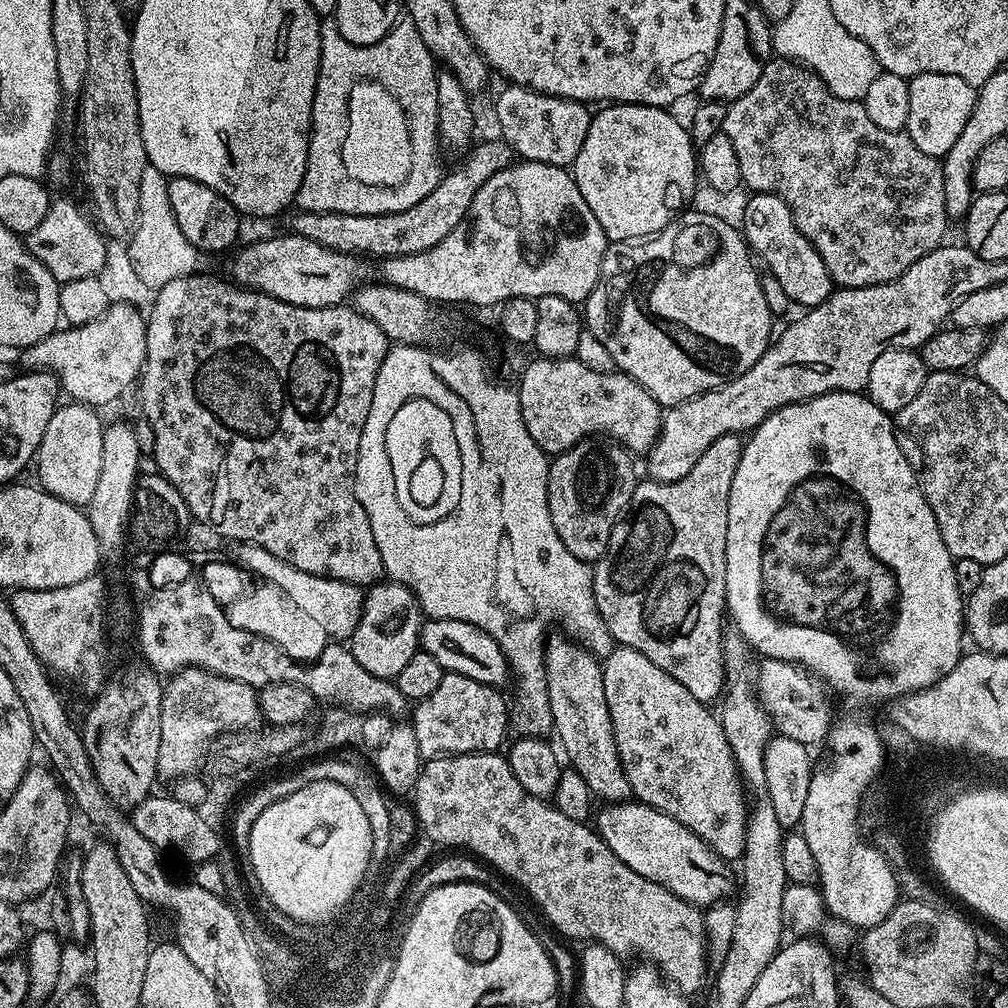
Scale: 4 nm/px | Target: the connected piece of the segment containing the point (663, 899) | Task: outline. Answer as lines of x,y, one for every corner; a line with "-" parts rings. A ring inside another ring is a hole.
499,751
463,752
457,756
445,754
425,759
418,774
418,782
414,789
415,796
416,816
420,819
421,826
424,827
421,828
423,835
429,836
433,845
449,844
452,848
469,848
472,851
469,853
473,857
479,858
483,863
499,872
501,876
511,881
513,885
523,889
529,901
535,907
536,904
540,907
541,914
557,928
555,931
561,937
569,936
569,938
564,937
569,941
584,940
583,942
601,944
606,946
606,950
610,950
614,955
621,958
628,958
628,955
641,956
644,959
641,961
659,968
661,976
676,991
683,994
691,994
690,992
696,992
703,986
704,979
708,976
708,964
710,965
709,957
706,955
704,912
697,905
678,898
678,894
666,890
658,882
650,882
650,878
642,878
642,874
634,874
634,870
630,870
630,866
626,866
626,862
622,862
622,858
618,858
618,854
614,854
614,850
610,850
610,846
606,846
606,842
600,837
595,827
582,822
574,822
574,818
566,818
566,814
558,811
548,800
540,800
536,796
526,794
526,790
522,790
518,778
514,778
514,770
510,770
507,755
501,754

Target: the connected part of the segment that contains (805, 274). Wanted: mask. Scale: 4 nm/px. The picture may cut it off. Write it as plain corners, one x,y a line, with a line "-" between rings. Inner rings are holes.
752,192
749,197
744,204
742,235
749,249
758,257
759,263
761,265
764,263
768,267
765,268
767,275
778,278
778,283
782,286
782,290
786,290
793,305
801,304
801,309
817,308
819,304
826,302
826,298
834,291
832,275
826,270
826,262
822,262
822,254
818,254
818,250
814,250
811,242
794,226
794,214
790,214
790,206
786,206
782,198
769,192

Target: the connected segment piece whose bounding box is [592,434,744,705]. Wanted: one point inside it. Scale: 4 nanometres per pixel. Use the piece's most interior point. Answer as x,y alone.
660,586

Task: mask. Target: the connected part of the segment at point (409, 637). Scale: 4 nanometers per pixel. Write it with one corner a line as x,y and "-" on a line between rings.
381,579
365,591
360,621
350,641
354,658
370,674
395,681
420,648
421,623
420,603
415,594
397,580

